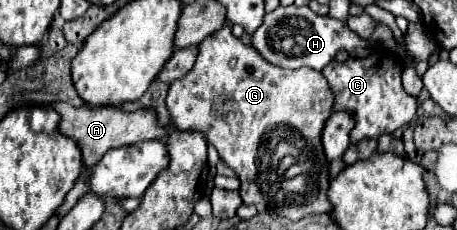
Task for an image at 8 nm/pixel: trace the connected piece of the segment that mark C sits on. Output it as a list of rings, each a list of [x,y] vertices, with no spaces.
[[[377,52],[373,58],[369,56],[363,60],[349,58],[345,64],[337,64],[333,60],[331,64],[327,64],[327,68],[323,68],[323,76],[327,78],[335,96],[333,110],[347,110],[355,118],[351,142],[359,142],[363,138],[377,140],[379,136],[393,134],[413,120],[417,98],[403,92],[401,72],[401,62],[393,60],[393,54],[389,52]]]

